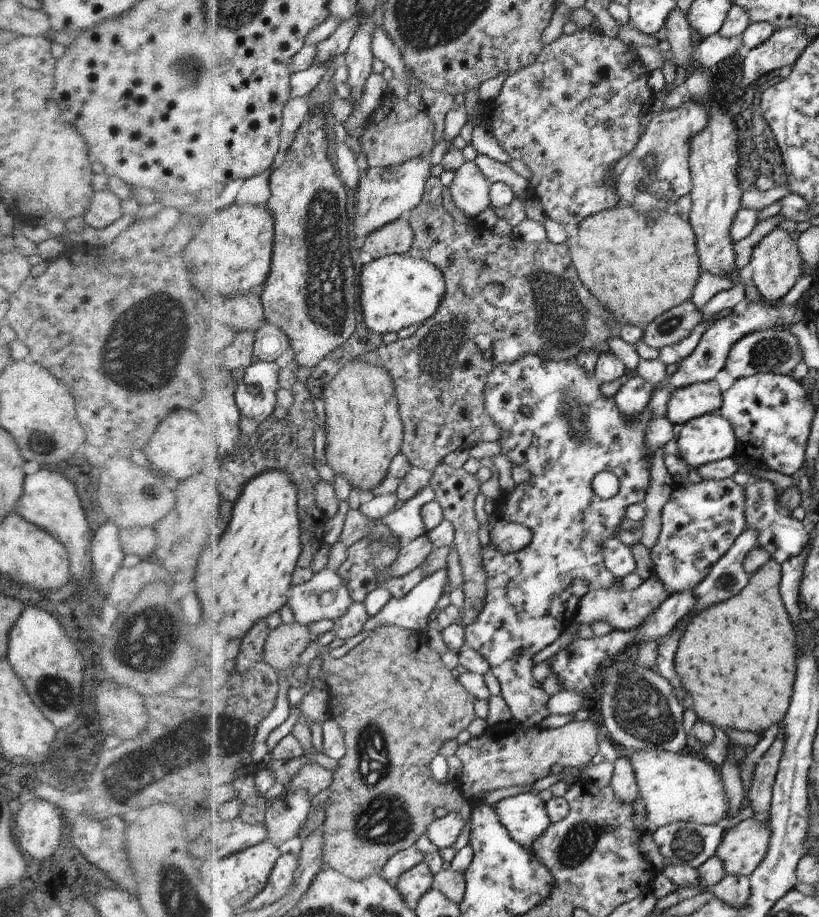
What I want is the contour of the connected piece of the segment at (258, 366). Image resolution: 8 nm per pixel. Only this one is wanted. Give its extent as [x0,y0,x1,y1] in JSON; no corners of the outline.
[237,362,281,424]

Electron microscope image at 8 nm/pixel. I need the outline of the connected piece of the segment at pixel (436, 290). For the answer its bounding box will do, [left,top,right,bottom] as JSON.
[361,253,449,336]

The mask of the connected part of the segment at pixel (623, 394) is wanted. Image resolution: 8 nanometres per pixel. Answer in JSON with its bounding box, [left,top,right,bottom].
[613,375,653,418]

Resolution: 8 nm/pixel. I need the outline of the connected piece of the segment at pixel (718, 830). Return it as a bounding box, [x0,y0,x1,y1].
[653,821,724,869]

